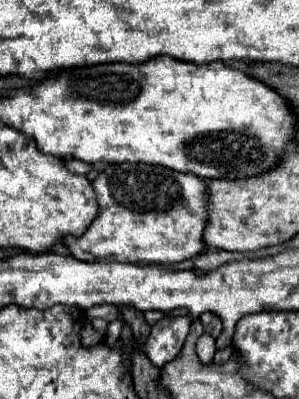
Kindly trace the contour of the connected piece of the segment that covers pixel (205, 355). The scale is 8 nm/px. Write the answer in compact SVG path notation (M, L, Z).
M202 335L200 339L198 339L198 343L196 343L196 353L198 353L198 359L200 359L200 363L212 363L212 359L214 359L214 353L216 353L216 341L214 341L214 337L212 335Z

